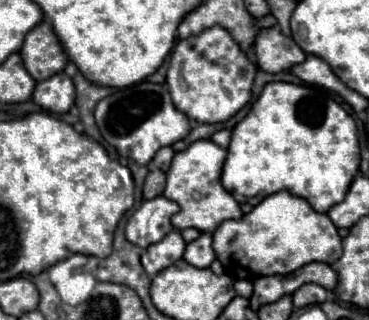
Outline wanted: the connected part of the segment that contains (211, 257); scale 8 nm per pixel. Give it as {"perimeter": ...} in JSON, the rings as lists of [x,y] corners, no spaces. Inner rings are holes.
{"perimeter":[[[200,234],[198,240],[190,242],[186,246],[184,260],[190,262],[192,266],[208,268],[216,260],[216,254],[214,254],[214,248],[212,248],[212,236],[210,234]]]}

